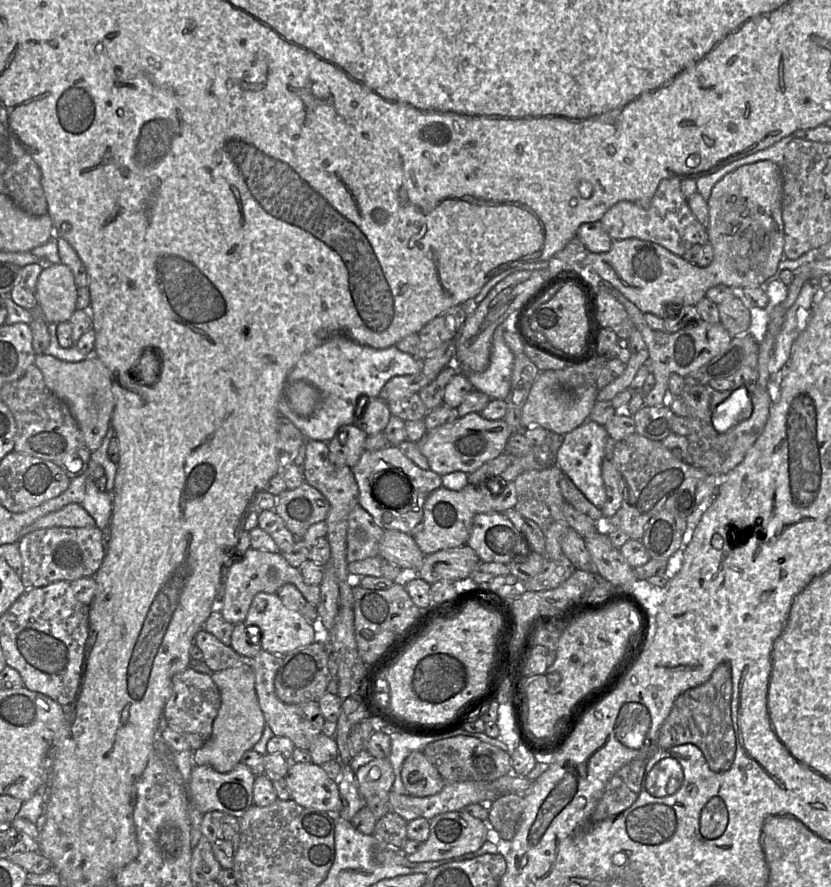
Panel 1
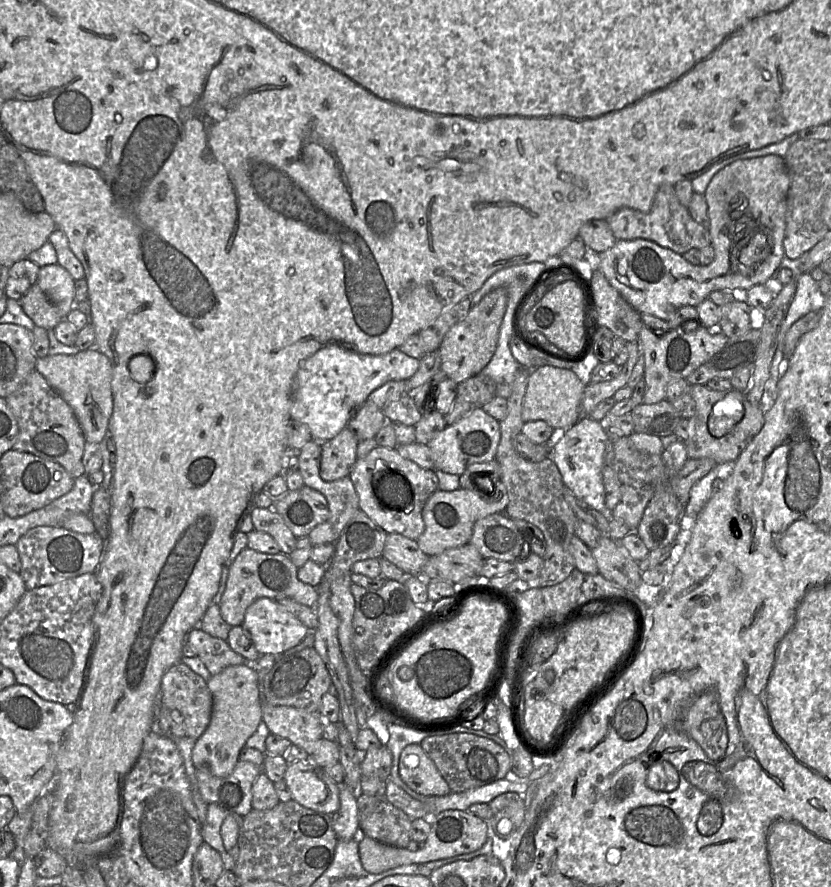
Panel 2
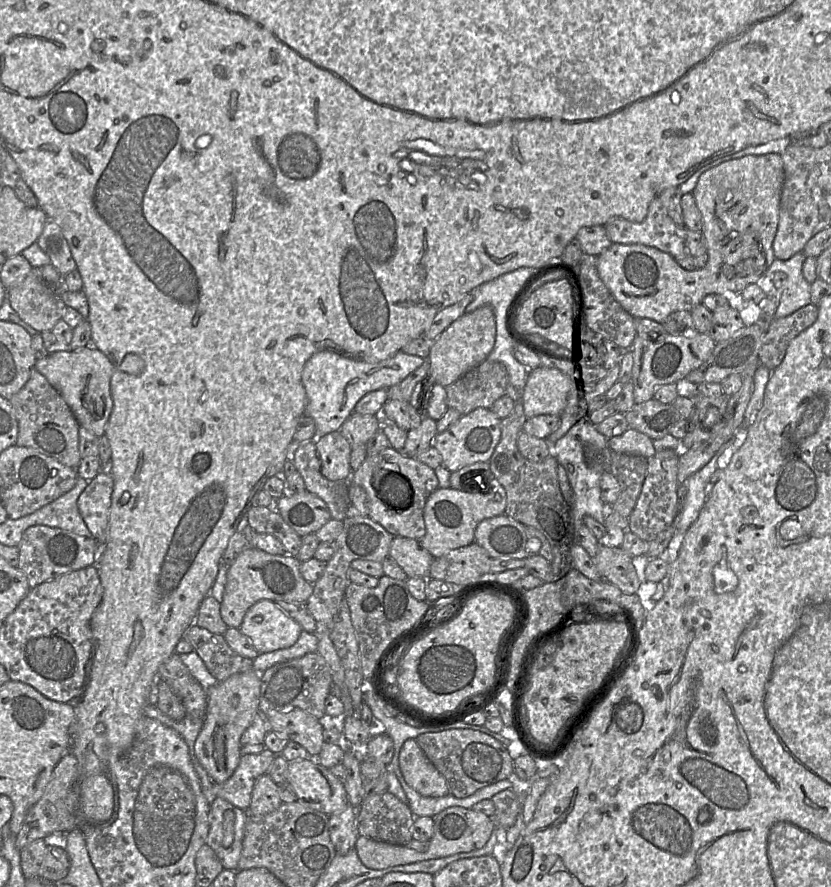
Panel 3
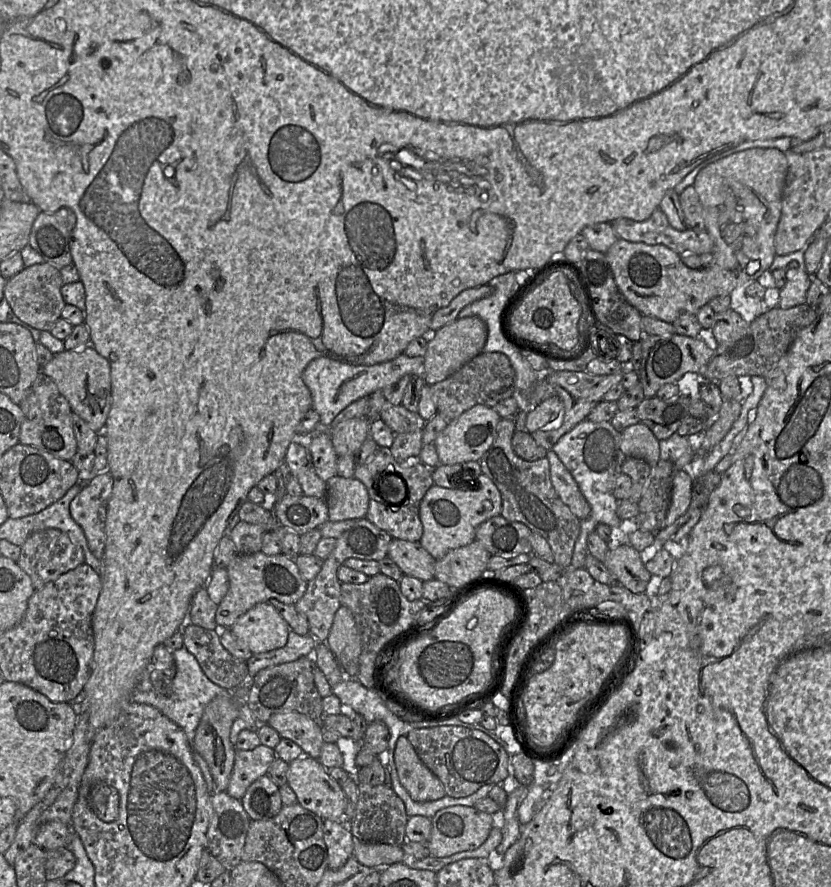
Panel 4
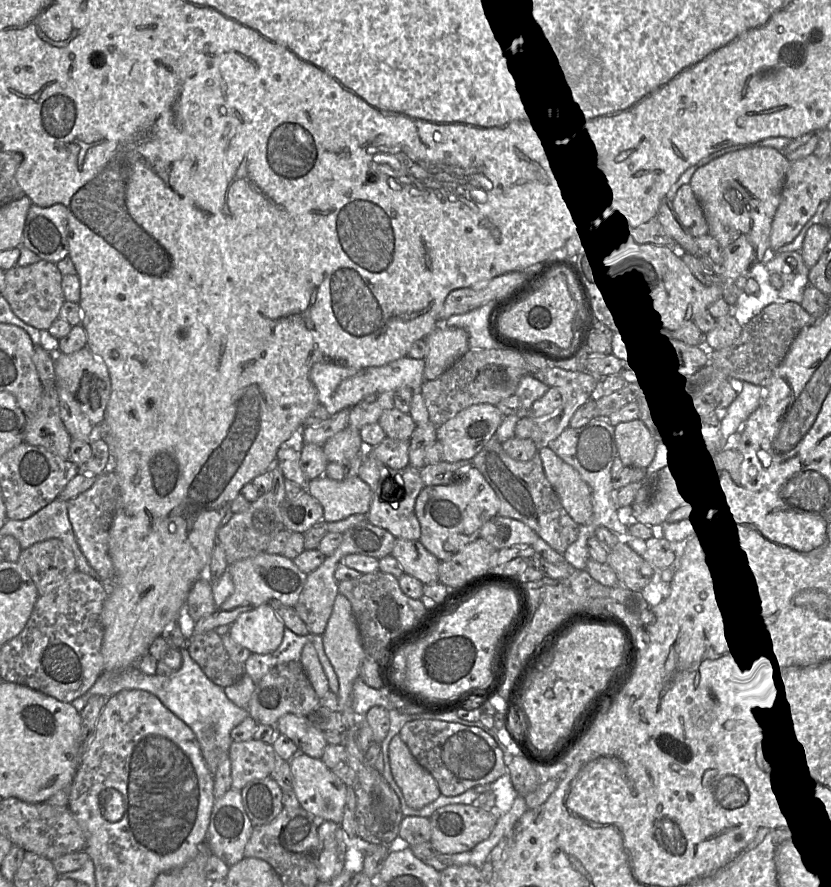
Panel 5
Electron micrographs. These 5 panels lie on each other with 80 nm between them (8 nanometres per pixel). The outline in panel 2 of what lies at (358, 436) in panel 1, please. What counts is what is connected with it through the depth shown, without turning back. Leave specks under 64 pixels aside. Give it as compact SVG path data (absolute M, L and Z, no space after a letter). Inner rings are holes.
M348 428L321 443L320 477L326 482L349 476L357 460L359 440Z

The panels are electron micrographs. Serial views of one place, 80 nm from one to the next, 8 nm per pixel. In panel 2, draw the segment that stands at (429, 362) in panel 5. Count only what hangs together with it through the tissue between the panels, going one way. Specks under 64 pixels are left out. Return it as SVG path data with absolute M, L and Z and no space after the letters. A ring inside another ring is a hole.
M498 287L485 295L477 305L470 308L464 319L449 329L438 348L438 353L441 358L440 370L445 373L446 378L458 384L479 374L487 366L497 347L499 330L506 313L507 302L507 289L505 287Z

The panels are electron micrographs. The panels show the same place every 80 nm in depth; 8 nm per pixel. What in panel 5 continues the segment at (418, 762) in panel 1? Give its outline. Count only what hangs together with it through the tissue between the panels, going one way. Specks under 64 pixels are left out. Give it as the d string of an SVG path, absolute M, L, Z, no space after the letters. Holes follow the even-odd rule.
M398 734L389 744L389 760L393 778L409 807L422 809L441 795L434 777L418 763Z

